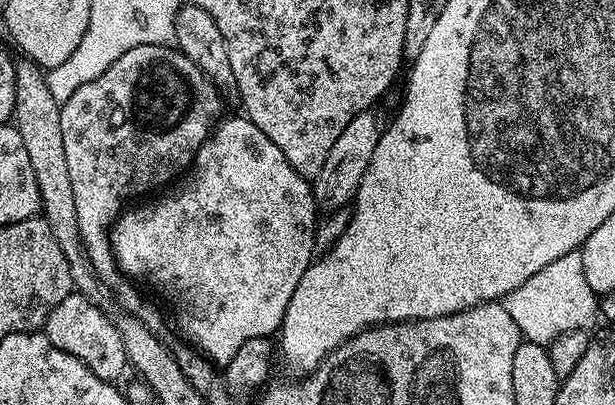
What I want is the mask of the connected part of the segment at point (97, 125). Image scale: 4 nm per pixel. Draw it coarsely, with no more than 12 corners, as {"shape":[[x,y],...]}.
{"shape":[[137,45],[60,106],[83,252],[124,312],[127,199],[194,164],[224,96],[182,51]]}

